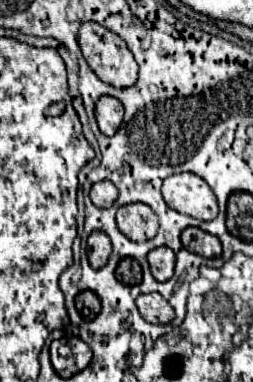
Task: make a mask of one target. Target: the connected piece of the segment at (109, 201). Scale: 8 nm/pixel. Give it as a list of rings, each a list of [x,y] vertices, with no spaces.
[[[102,180],[102,182],[92,184],[90,200],[94,202],[94,206],[98,206],[98,208],[110,208],[116,198],[118,198],[118,188],[110,180]]]

